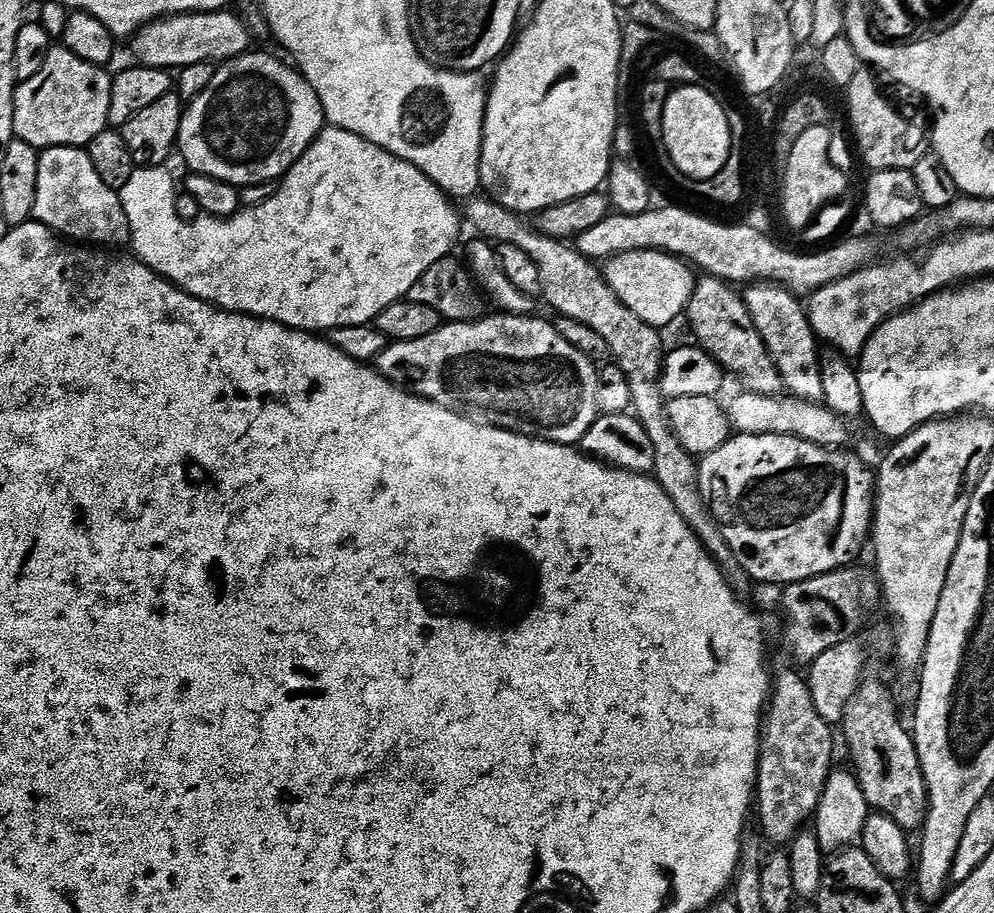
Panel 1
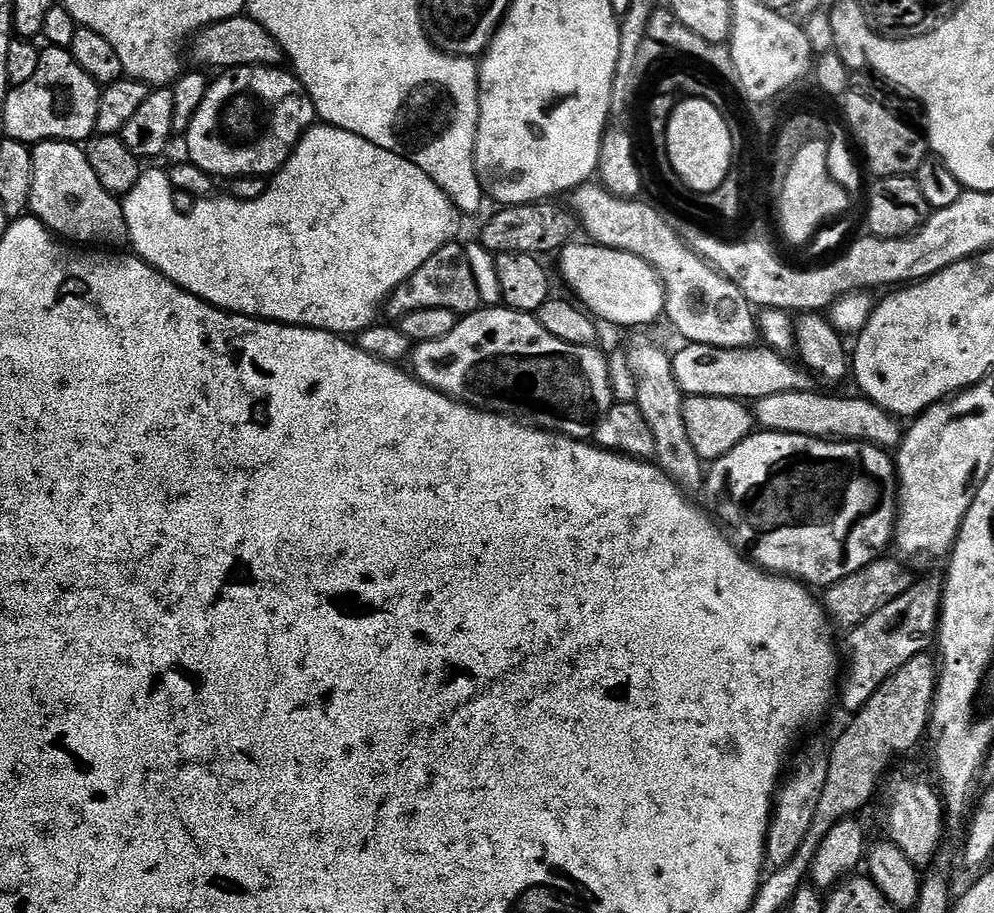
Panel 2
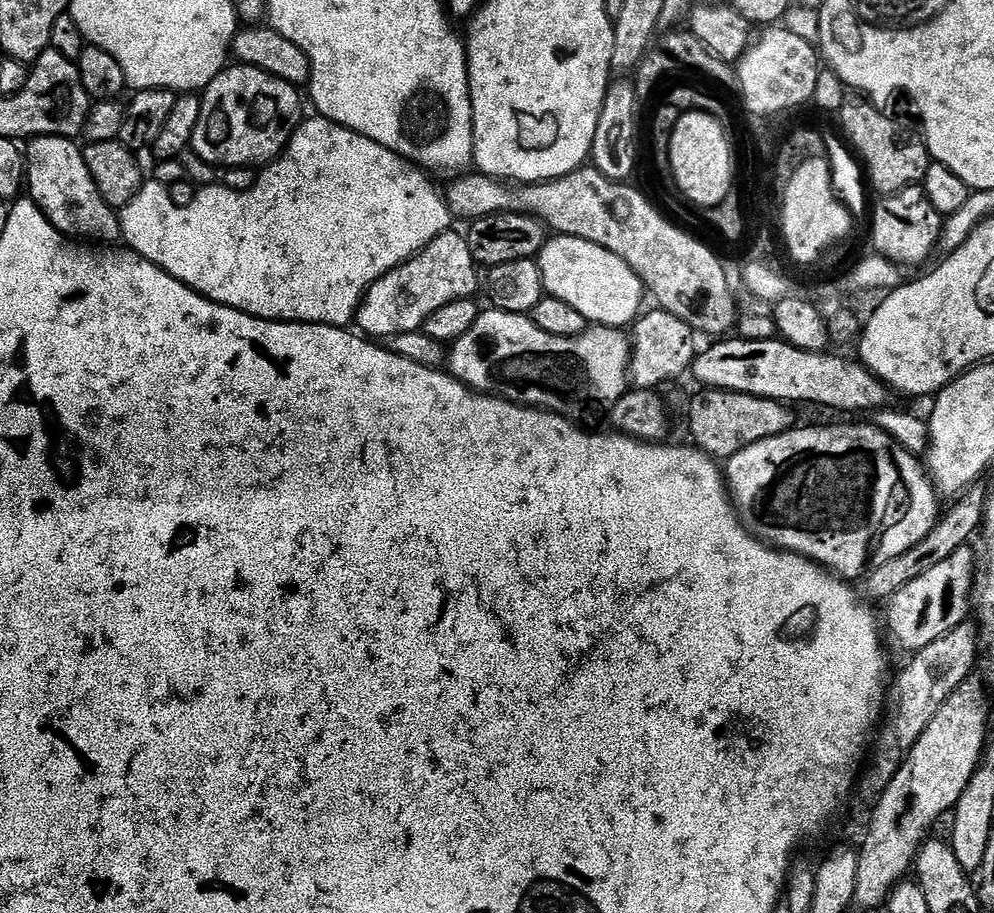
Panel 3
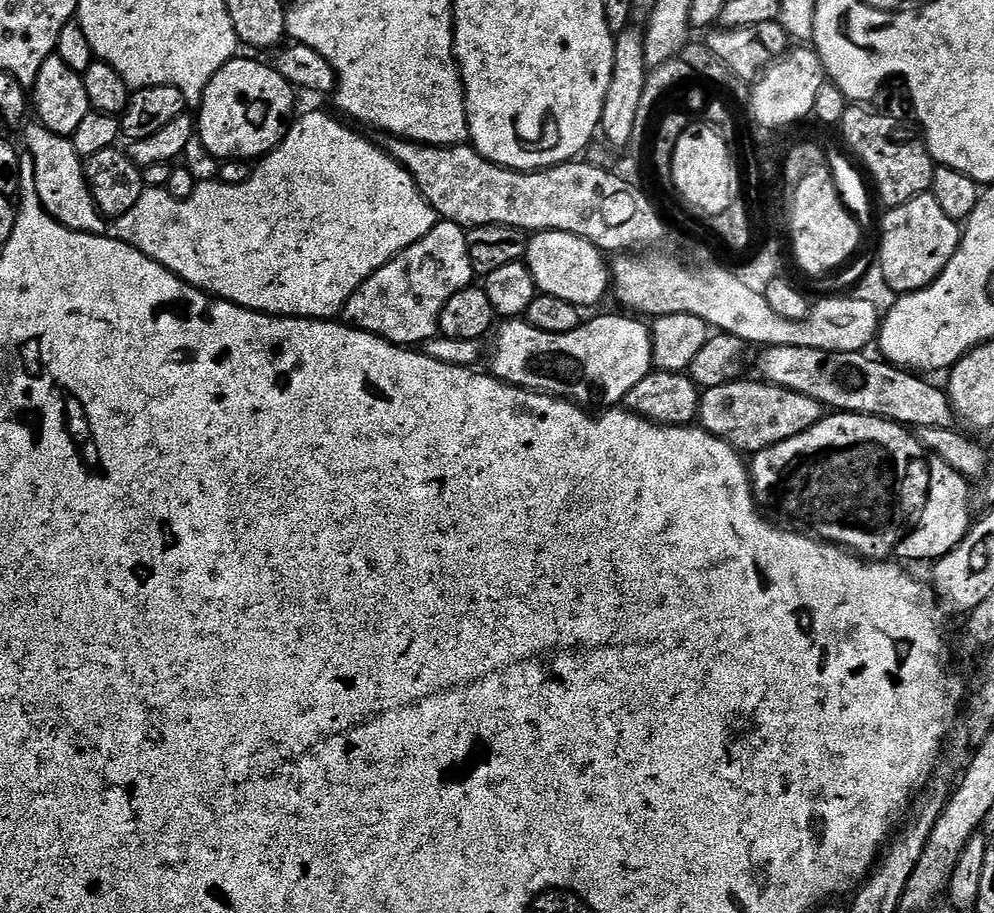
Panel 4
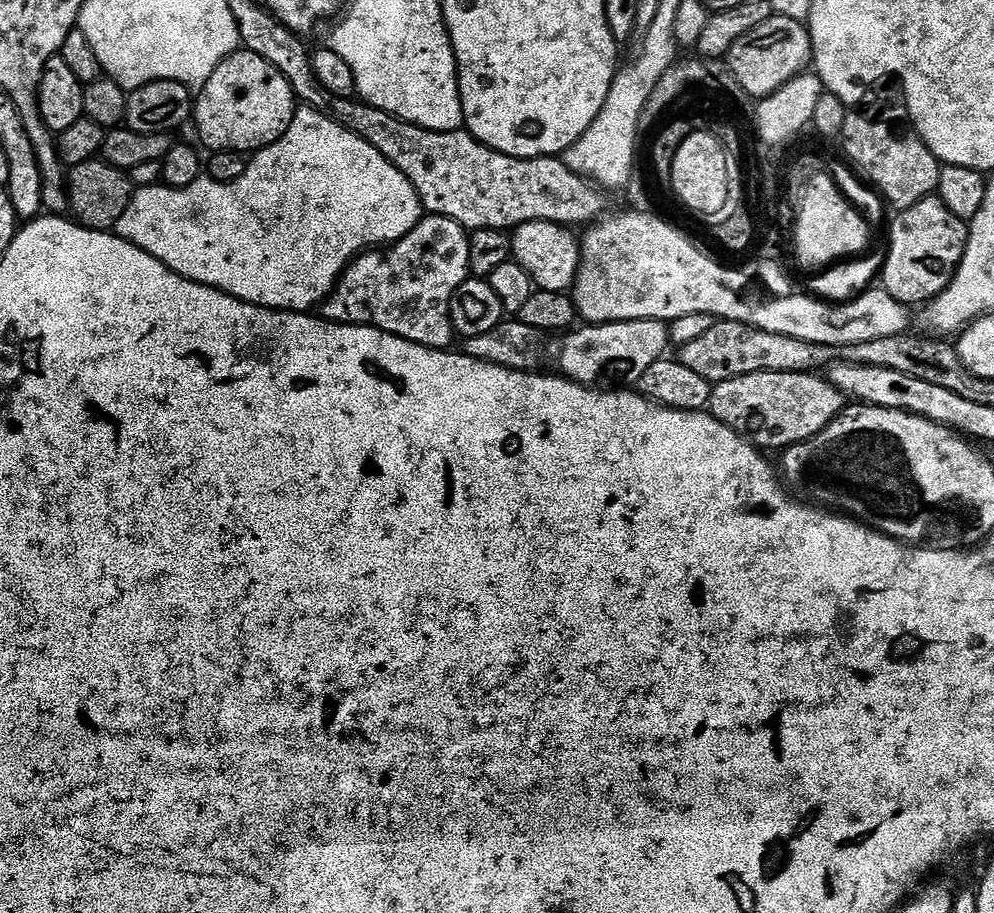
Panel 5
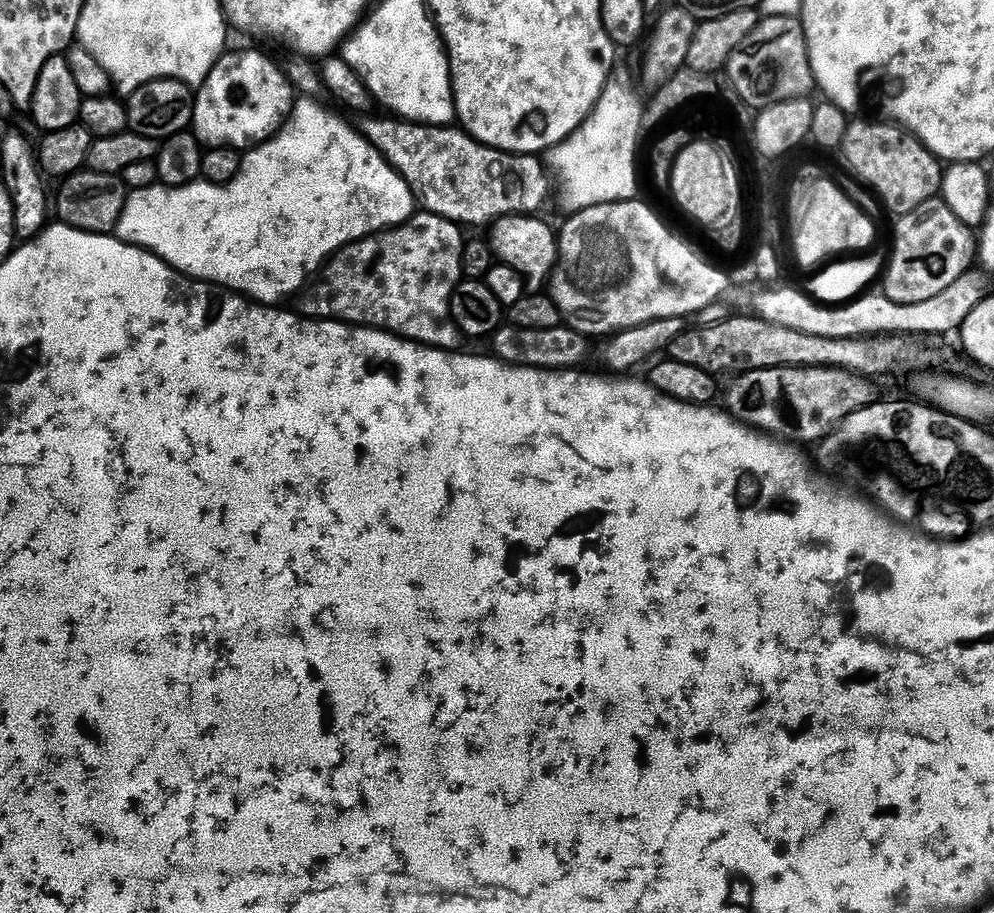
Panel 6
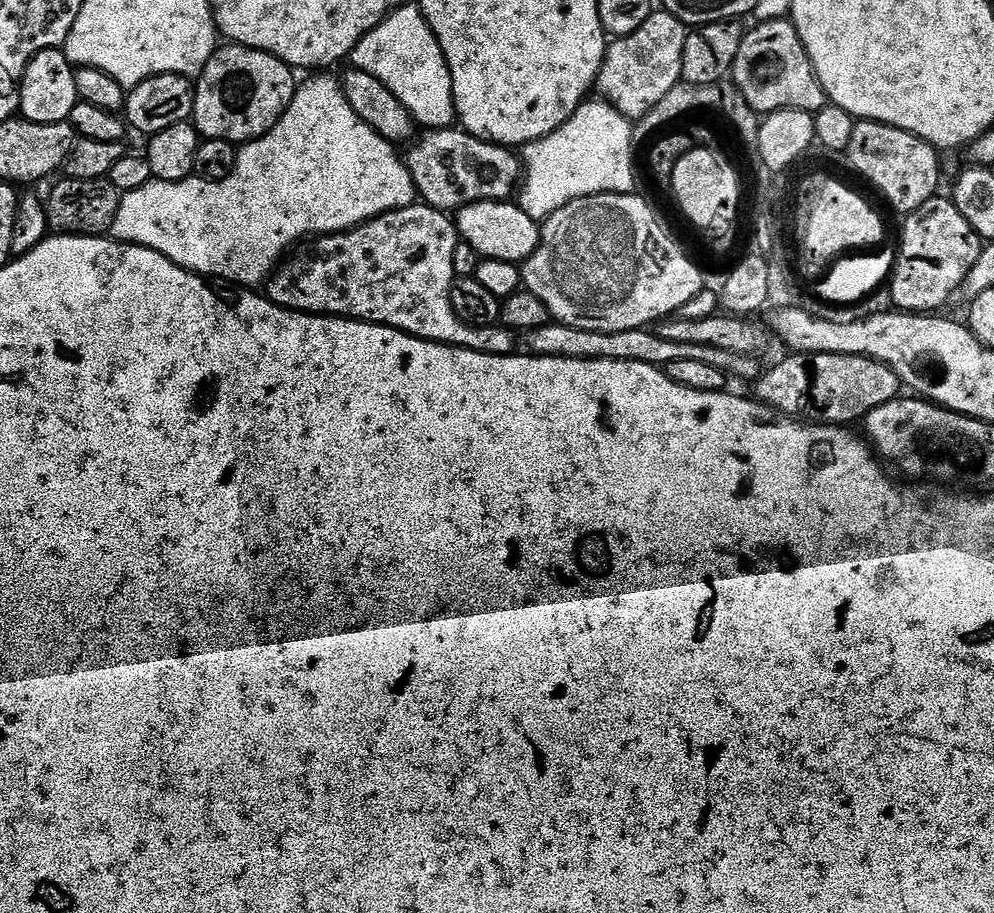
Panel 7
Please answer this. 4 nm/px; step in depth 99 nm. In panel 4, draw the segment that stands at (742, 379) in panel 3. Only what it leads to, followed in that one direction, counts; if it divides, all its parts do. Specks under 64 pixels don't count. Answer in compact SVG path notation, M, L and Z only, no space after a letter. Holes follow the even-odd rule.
M806 346L764 348L761 353L759 375L767 383L806 394L806 398L814 398L825 409L880 416L912 430L953 427L952 401L941 385L939 388L928 381L931 379L911 370L897 368L883 359L871 360L864 352L831 352Z

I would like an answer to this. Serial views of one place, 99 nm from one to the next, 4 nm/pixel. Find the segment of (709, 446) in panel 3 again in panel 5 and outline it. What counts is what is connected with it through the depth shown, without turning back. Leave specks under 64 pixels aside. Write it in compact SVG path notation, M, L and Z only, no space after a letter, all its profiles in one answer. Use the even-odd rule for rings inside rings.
M811 372L746 374L742 378L734 378L715 385L708 403L710 415L715 420L722 422L727 428L734 430L739 436L749 440L753 446L761 450L769 450L768 448L787 450L796 444L814 438L822 430L826 430L826 426L830 426L830 422L836 419L845 407L845 396L823 375Z

